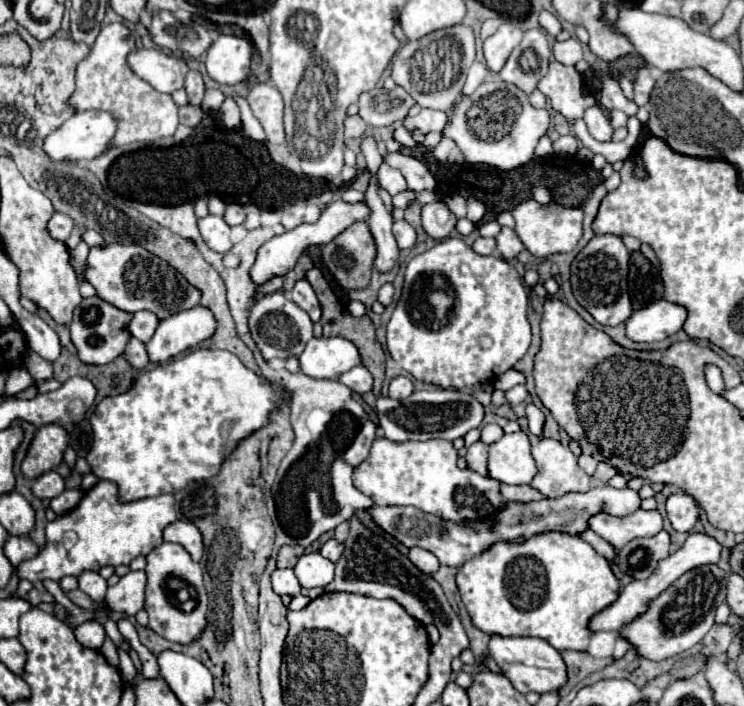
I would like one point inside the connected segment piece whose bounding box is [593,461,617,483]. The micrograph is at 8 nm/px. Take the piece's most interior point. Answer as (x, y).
(604, 472)

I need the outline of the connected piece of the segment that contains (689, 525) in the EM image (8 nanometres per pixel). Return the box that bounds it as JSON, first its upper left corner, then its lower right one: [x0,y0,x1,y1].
[667,493,699,531]

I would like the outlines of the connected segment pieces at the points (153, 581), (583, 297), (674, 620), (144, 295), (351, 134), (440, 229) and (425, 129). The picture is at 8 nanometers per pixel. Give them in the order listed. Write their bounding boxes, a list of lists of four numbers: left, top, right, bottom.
[[145,543,207,645],[571,235,633,325],[617,565,725,661],[85,245,201,319],[345,115,367,139],[421,203,457,241],[403,109,445,135]]

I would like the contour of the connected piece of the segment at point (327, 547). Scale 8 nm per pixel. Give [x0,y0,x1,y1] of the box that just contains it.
[319,539,343,561]

